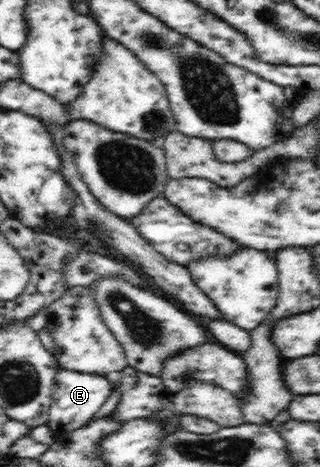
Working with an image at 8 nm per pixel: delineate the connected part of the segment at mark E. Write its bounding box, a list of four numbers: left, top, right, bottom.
[47,369,114,434]

